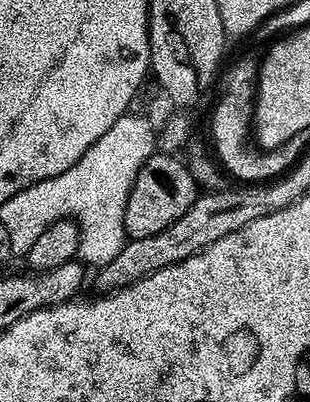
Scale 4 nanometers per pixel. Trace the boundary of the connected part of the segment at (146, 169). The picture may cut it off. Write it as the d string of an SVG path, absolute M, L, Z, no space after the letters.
M155 151L141 166L136 181L129 191L128 202L125 203L124 231L128 238L157 235L157 231L165 231L169 223L177 223L189 207L193 207L195 198L200 196L201 189L187 169L187 162L178 156L162 151Z

